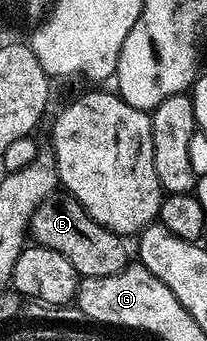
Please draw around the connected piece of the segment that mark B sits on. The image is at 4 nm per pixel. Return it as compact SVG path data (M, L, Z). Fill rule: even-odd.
M66 192L56 193L36 208L30 218L29 234L38 245L61 252L61 256L73 264L76 274L83 278L113 276L129 265L127 246L123 243L126 241L97 224L97 220L85 212L83 205Z

